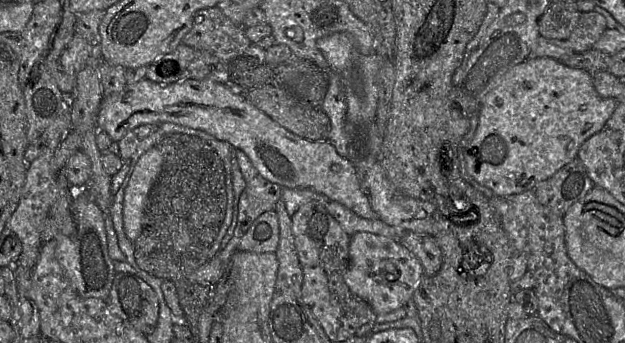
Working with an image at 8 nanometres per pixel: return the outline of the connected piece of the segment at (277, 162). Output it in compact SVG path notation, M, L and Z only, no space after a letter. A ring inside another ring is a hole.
M145 78L135 84L126 85L121 92L104 96L97 116L98 129L106 132L113 142L120 141L128 131L133 131L138 126L163 123L174 123L201 130L217 140L229 143L234 149L245 152L259 175L283 188L312 189L341 203L362 218L379 219L378 214L371 208L367 194L360 186L351 160L341 157L327 140L310 141L291 133L260 111L244 94L232 92L226 84L195 79L186 79L172 84L158 84Z

